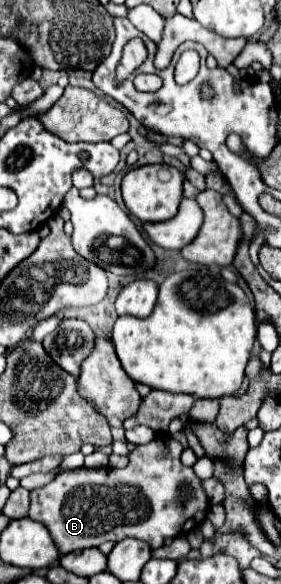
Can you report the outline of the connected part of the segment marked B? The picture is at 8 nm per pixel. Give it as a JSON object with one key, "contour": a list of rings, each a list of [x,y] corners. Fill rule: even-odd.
{"contour":[[[155,435],[155,439],[151,443],[139,445],[139,449],[135,447],[131,451],[131,461],[125,469],[71,469],[65,471],[61,475],[57,475],[49,485],[31,491],[31,509],[29,509],[29,517],[43,523],[53,541],[57,543],[59,551],[71,553],[77,549],[87,549],[87,547],[97,547],[105,541],[121,541],[125,537],[137,537],[141,541],[149,541],[153,549],[161,547],[163,541],[167,537],[177,537],[177,535],[185,535],[189,531],[193,531],[195,527],[199,527],[199,523],[205,519],[207,507],[209,507],[209,499],[203,491],[203,481],[193,473],[193,469],[183,467],[179,461],[183,447],[181,443],[169,435]],[[187,481],[193,487],[193,497],[187,505],[179,505],[179,485]]]}

